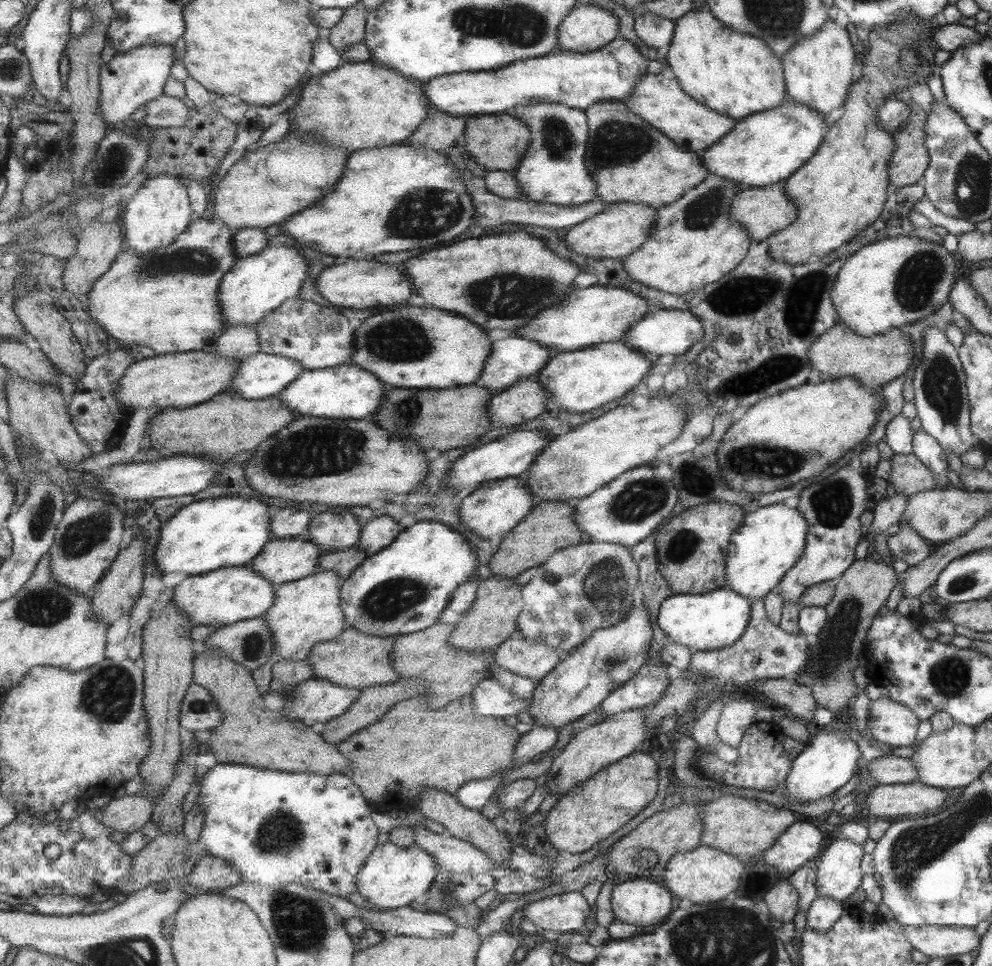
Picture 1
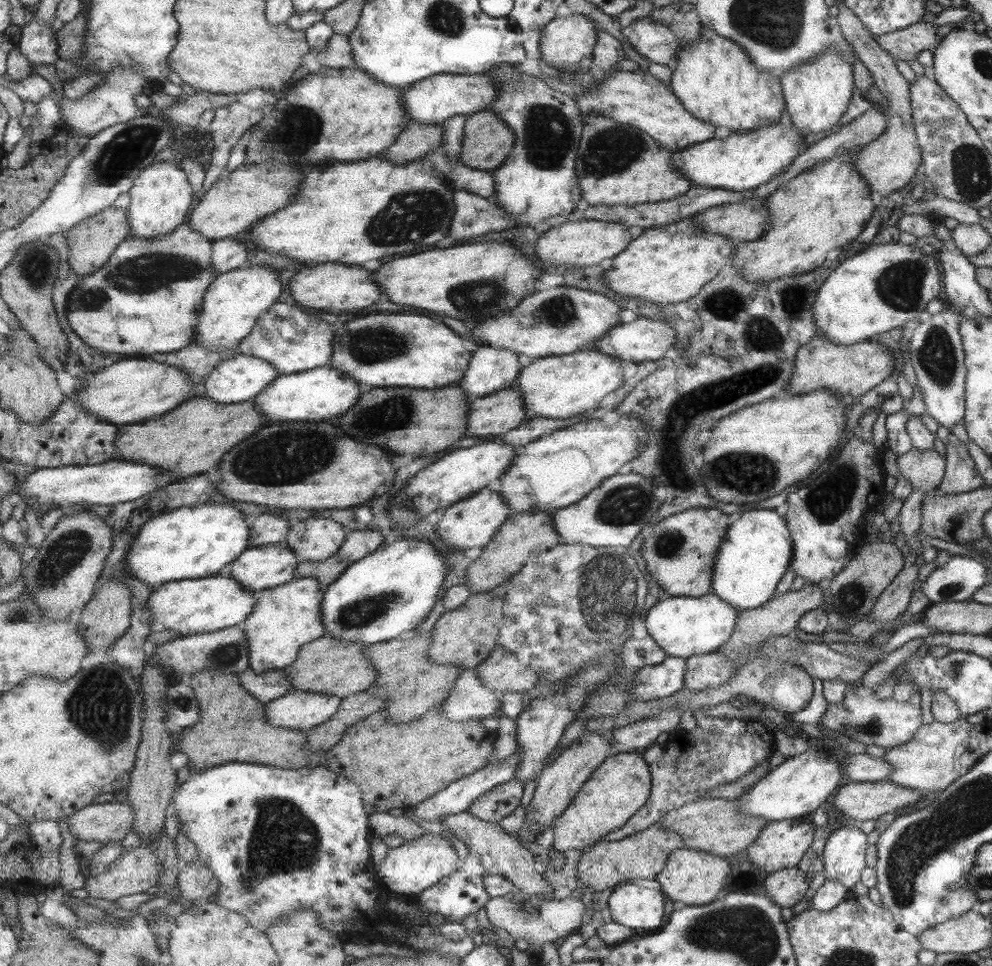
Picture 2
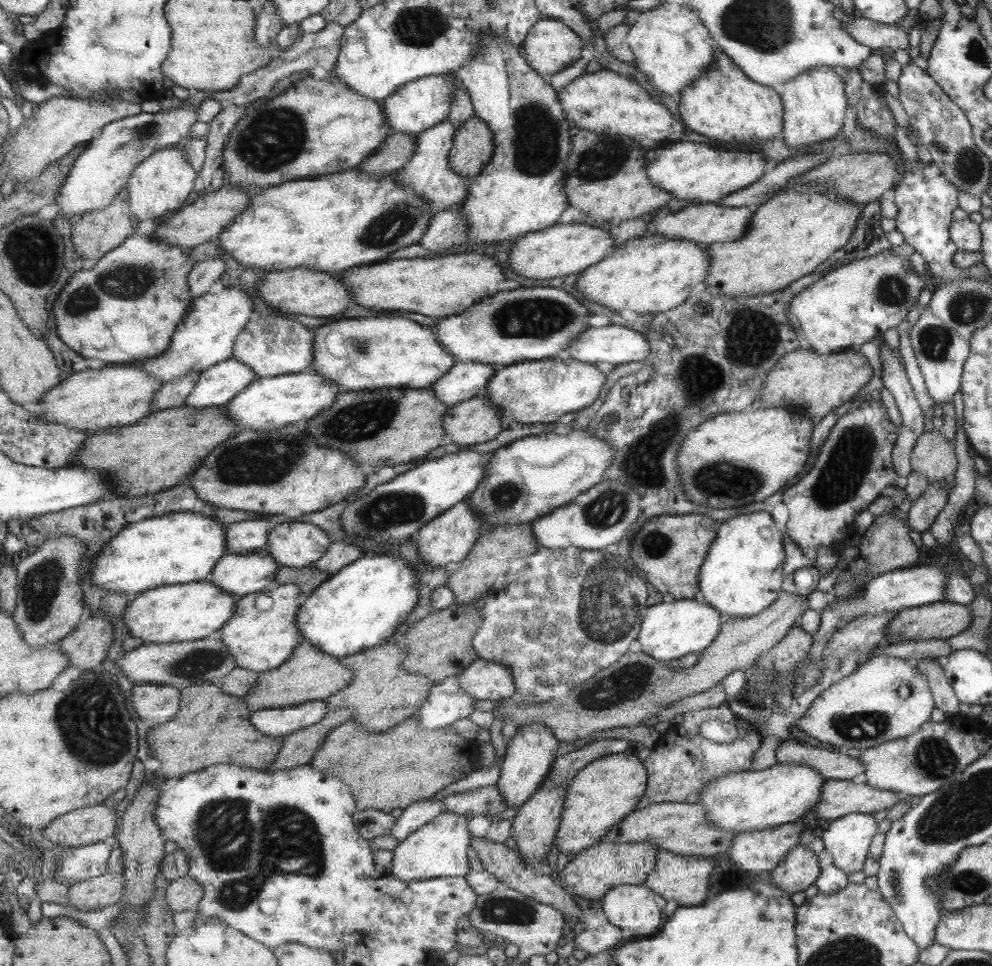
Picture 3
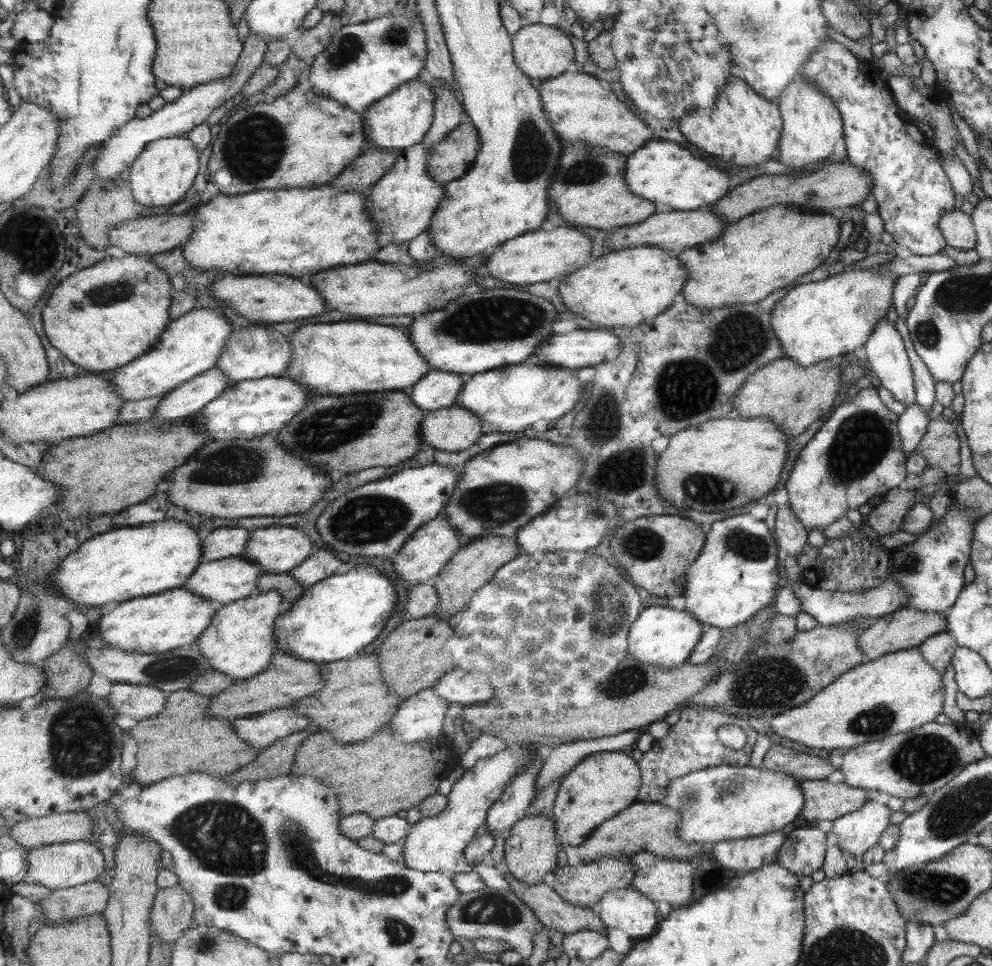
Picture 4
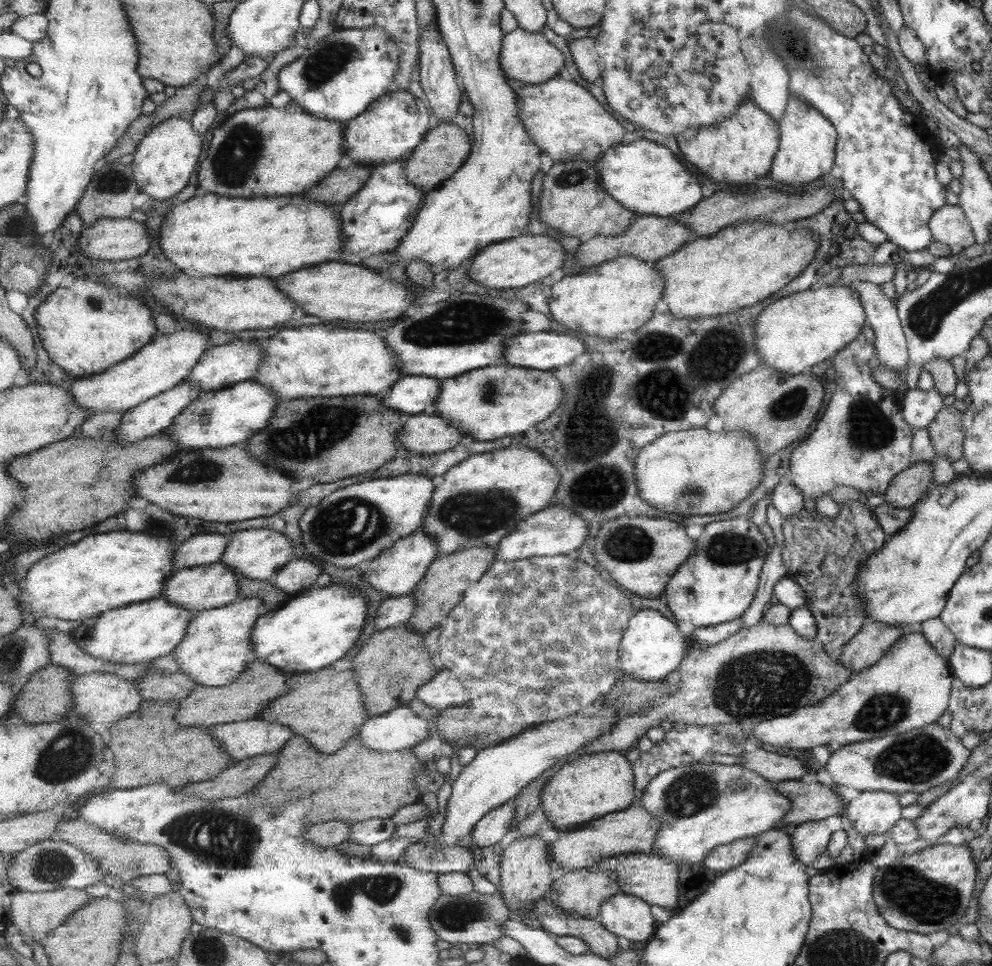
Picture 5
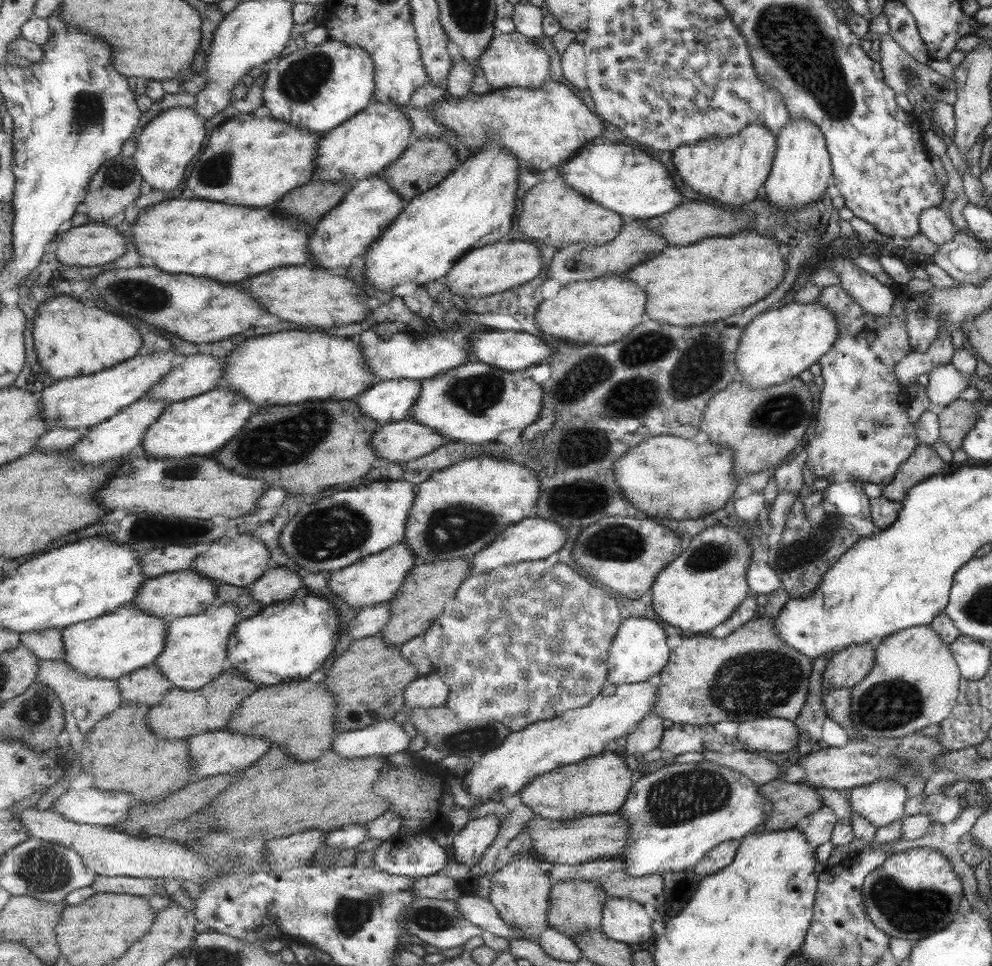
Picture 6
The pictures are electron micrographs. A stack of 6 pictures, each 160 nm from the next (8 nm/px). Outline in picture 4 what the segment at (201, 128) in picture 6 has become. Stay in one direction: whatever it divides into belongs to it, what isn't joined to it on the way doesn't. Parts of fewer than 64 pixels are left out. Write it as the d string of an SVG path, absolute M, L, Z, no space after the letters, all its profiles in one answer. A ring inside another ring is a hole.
M185 136L155 140L155 143L147 144L130 170L131 188L140 208L142 210L149 207L166 209L182 202L199 174L201 168L199 156L195 142Z

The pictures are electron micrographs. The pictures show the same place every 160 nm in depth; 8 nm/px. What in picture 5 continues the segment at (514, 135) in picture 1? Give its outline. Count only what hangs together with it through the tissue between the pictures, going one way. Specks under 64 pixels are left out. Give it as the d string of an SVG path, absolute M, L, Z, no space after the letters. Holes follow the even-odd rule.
M455 124L434 125L425 136L425 141L419 144L410 158L405 161L406 180L410 180L411 185L415 185L423 193L438 189L445 180L467 163L473 151L473 143L473 136L467 136L467 132Z

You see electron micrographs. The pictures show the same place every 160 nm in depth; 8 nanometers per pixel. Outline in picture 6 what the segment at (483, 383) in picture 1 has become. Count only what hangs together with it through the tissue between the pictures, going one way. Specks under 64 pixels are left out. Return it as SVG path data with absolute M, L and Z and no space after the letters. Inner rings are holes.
M399 379L379 381L357 396L356 402L365 416L376 420L379 426L382 427L383 425L409 418L411 411L415 408L415 404L417 404L421 391L422 386L419 380Z

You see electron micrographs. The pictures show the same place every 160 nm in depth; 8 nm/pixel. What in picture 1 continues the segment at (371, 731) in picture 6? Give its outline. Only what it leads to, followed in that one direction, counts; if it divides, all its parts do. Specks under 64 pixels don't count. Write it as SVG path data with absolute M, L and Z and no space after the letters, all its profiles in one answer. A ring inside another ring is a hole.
M487 679L472 690L474 711L481 716L513 716L529 710L532 700L517 698L497 680Z

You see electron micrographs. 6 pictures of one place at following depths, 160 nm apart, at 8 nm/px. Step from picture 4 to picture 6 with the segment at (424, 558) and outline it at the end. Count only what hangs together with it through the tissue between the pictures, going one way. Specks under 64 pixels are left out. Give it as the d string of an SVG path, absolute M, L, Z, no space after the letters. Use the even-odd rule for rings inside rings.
M403 542L379 554L366 556L347 568L333 571L324 578L324 581L328 583L329 588L338 596L339 600L349 603L353 609L363 609L377 604L387 604L394 599L409 571L417 562L419 560L414 552L406 542Z

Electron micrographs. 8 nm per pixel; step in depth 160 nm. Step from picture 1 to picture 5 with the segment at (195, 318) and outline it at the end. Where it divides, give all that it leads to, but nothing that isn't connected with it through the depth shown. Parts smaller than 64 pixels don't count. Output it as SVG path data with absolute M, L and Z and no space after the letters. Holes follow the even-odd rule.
M76 280L73 285L67 285L53 291L48 299L39 305L36 312L38 337L51 360L61 365L74 379L96 375L110 369L114 364L130 359L139 349L147 346L155 337L157 327L151 310L145 305L142 293L132 293L130 296L119 296L110 284L99 284L93 280Z

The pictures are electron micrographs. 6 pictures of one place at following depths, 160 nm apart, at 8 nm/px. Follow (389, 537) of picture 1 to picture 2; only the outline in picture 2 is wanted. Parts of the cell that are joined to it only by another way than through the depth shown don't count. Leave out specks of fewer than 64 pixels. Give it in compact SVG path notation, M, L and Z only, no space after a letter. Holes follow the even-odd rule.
M352 530L346 534L346 541L336 557L343 562L353 564L372 555L384 544L384 536L378 530Z

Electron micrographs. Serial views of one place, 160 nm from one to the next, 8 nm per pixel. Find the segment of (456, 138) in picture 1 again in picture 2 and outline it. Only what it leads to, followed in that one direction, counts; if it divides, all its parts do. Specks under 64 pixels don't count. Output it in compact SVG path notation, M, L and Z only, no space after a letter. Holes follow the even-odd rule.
M411 122L382 157L393 161L395 165L407 165L422 160L431 151L443 146L443 134L445 130L442 125L421 125Z

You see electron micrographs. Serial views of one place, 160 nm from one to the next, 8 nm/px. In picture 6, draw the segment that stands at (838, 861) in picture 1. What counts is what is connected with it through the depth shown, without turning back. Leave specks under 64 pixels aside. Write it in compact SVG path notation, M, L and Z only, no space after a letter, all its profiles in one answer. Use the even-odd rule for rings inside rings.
M881 779L869 784L861 784L861 786L850 788L847 791L851 810L866 818L876 828L891 824L903 816L903 804L905 804L907 796L905 796L905 788L899 786L897 781Z

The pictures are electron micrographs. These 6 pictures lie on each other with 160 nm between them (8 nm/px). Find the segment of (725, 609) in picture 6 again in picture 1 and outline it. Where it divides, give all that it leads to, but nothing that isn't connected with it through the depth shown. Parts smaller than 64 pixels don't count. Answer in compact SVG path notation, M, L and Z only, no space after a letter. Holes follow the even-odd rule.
M782 502L750 508L747 511L747 520L742 521L743 528L739 528L735 536L731 536L731 552L727 551L726 554L727 582L725 587L747 600L759 599L769 591L773 591L786 575L786 571L798 562L806 546L806 524L797 509L786 507Z

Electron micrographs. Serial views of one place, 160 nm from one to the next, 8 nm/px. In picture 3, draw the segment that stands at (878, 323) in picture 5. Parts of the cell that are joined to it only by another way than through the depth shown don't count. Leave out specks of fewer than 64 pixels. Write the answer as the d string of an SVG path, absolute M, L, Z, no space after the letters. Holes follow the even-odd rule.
M881 340L878 347L882 386L894 398L902 423L919 436L925 431L924 416L912 386L909 384L904 365L893 355L885 341Z

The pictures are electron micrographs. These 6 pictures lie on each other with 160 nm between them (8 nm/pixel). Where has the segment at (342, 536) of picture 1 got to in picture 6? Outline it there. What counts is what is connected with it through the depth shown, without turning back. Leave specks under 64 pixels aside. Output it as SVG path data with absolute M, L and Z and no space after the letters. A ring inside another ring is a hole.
M243 534L241 538L235 538L235 540L221 538L210 544L207 551L195 557L192 568L201 576L212 578L219 583L251 588L256 580L259 580L264 572L272 567L271 562L272 558L267 545L250 534Z

